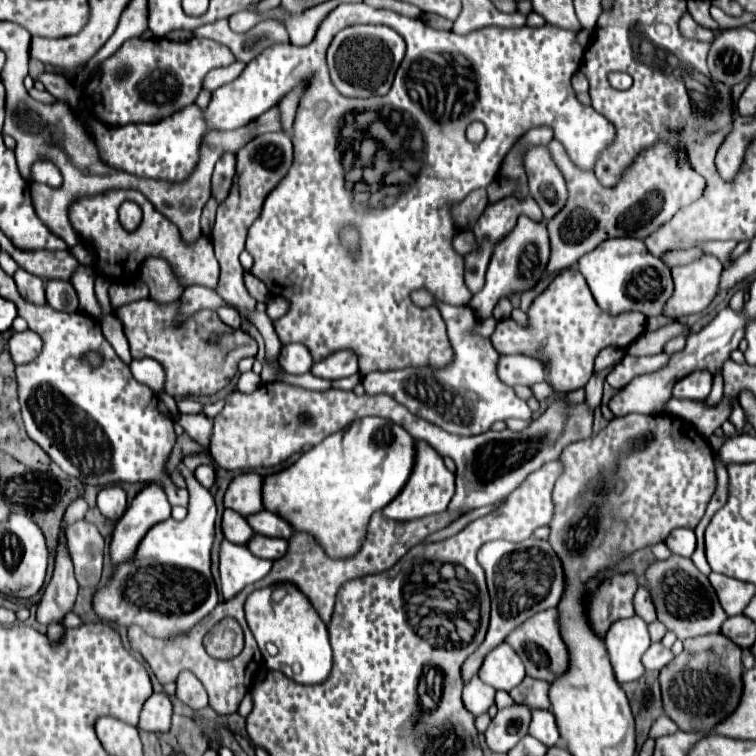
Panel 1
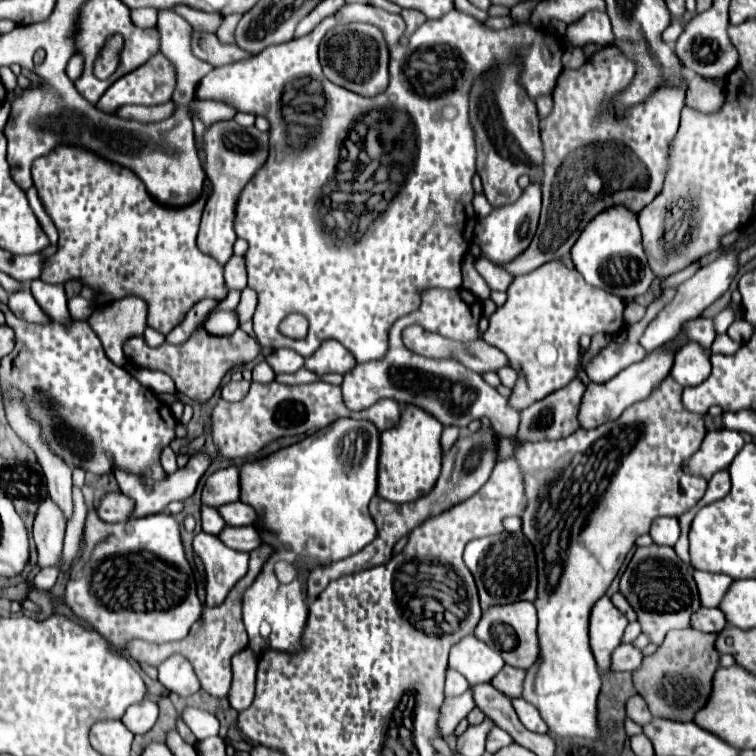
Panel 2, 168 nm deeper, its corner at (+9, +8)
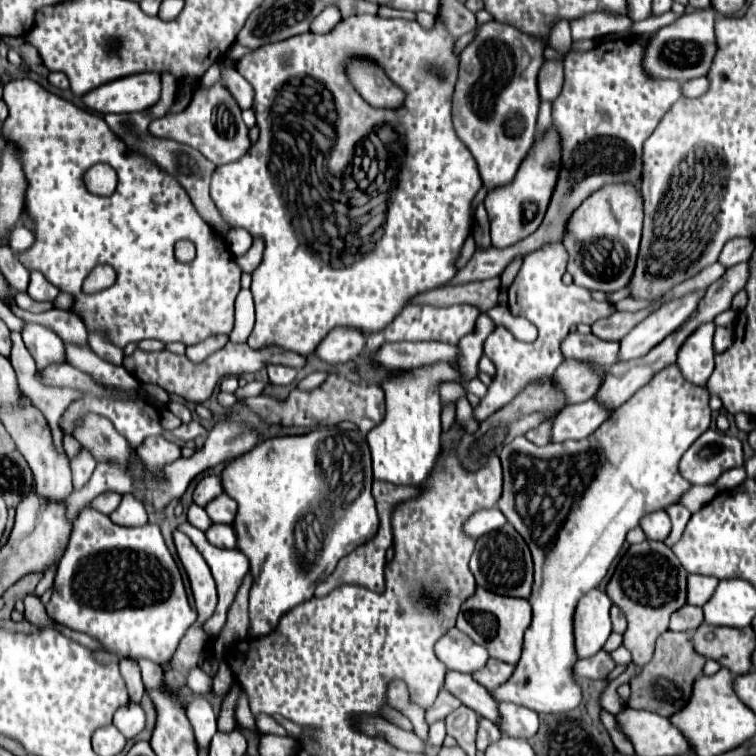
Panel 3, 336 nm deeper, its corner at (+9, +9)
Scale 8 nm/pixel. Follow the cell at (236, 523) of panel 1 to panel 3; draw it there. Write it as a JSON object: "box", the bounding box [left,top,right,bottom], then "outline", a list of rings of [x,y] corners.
{"box":[187,505,211,531],"outline":[[[191,505],[189,507],[189,511],[187,511],[187,519],[189,519],[189,523],[193,525],[193,527],[197,527],[197,529],[201,529],[201,531],[207,531],[209,527],[211,527],[211,519],[207,517],[207,513],[205,513],[205,509],[201,509],[199,505]]]}

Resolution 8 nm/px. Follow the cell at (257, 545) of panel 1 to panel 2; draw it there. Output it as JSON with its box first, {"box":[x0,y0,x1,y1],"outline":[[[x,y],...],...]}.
{"box":[219,526,261,552],"outline":[[[229,526],[229,528],[225,528],[225,532],[219,534],[219,538],[229,548],[241,550],[241,552],[251,552],[261,546],[261,536],[255,526],[241,526],[241,528]]]}

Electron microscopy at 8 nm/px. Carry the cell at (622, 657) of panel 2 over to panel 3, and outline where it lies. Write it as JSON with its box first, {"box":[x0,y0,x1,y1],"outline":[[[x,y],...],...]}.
{"box":[573,651,615,679],"outline":[[[599,651],[597,655],[589,659],[579,659],[573,665],[573,675],[575,677],[589,677],[589,679],[605,679],[613,671],[615,663],[609,653]]]}

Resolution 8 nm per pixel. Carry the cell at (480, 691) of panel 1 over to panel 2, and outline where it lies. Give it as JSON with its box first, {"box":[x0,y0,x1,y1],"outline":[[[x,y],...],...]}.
{"box":[439,688,475,736],"outline":[[[469,688],[465,694],[455,696],[455,698],[445,698],[443,708],[441,708],[441,720],[439,720],[439,728],[441,728],[441,736],[451,734],[457,724],[475,708],[475,698],[473,698],[473,690]]]}

